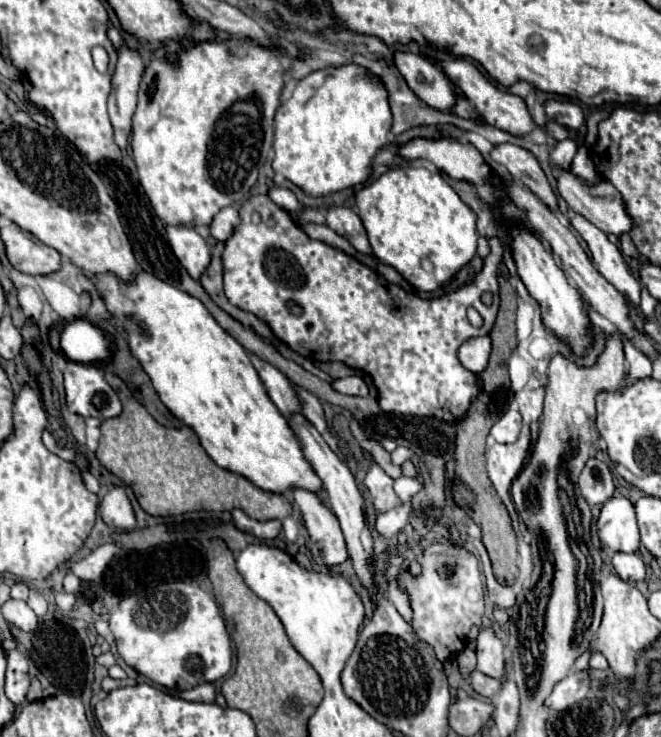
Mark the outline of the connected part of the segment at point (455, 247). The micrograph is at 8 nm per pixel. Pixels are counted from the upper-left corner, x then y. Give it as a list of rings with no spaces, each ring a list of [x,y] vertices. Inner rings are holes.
[[[401,165],[389,169],[377,181],[355,191],[355,209],[367,231],[373,255],[419,291],[439,289],[477,253],[477,217],[473,209],[459,199],[441,173],[425,167]],[[421,259],[429,259],[433,271],[421,269]]]

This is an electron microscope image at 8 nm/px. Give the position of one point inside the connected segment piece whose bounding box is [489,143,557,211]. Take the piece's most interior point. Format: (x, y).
(524, 168)

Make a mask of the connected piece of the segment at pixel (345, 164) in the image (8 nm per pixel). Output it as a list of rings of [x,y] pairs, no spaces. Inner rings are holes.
[[[349,63],[313,71],[275,115],[273,169],[309,195],[329,195],[365,183],[371,161],[387,145],[391,131],[389,91],[385,83],[361,65]]]

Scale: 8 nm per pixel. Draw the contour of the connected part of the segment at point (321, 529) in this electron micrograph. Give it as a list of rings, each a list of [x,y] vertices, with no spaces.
[[[293,489],[293,501],[299,505],[305,529],[309,533],[309,549],[313,557],[325,565],[339,565],[343,563],[349,553],[345,549],[345,539],[339,527],[337,517],[329,509],[327,501],[319,497],[315,491],[307,489]]]

